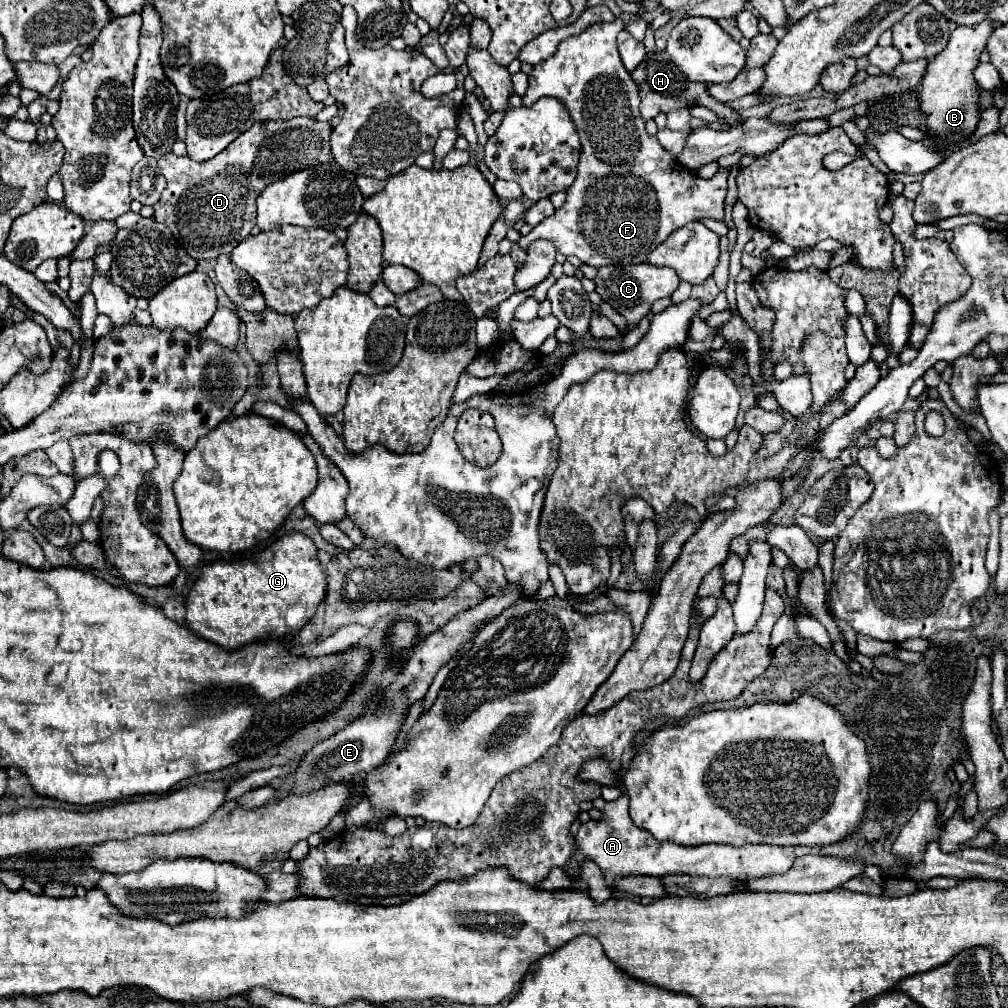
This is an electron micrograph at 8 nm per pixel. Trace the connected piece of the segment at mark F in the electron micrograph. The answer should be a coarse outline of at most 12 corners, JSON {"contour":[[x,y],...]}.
{"contour":[[620,17],[564,39],[522,105],[562,101],[582,151],[566,203],[518,239],[590,267],[644,263],[672,231],[724,221],[646,133]]}

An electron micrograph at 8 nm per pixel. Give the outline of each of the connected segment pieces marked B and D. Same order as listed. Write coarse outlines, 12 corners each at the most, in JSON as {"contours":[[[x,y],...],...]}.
{"contours":[[[992,21],[956,27],[928,61],[924,145],[942,159],[980,121],[972,71]],[[254,123],[160,157],[156,221],[198,261],[250,235],[266,185],[332,161],[330,123]]]}

